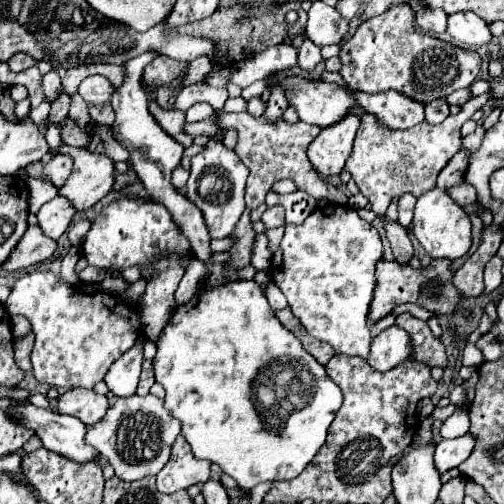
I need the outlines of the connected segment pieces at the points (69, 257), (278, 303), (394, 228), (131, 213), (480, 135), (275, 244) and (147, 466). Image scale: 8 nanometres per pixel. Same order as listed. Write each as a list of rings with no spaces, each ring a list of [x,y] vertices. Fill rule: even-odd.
[[[72,246],[68,254],[61,260],[60,275],[63,280],[69,285],[79,283],[78,274],[75,271],[75,266],[81,257],[81,249],[79,246]]]
[[[271,284],[271,286],[265,290],[265,294],[267,294],[269,306],[271,306],[273,310],[283,310],[283,308],[287,308],[287,306],[289,306],[289,304],[287,304],[287,300],[285,300],[285,296],[283,296],[283,292],[281,292],[275,284]]]
[[[385,220],[385,228],[387,228],[387,238],[391,242],[395,260],[401,264],[407,264],[413,256],[413,246],[411,246],[411,240],[407,236],[407,230],[401,224],[391,222],[391,220]]]
[[[119,198],[105,206],[97,220],[93,222],[91,230],[85,236],[83,242],[83,254],[91,266],[103,268],[103,270],[125,270],[133,264],[141,266],[141,276],[149,280],[149,272],[143,270],[145,262],[151,262],[153,256],[165,254],[165,252],[185,252],[189,250],[187,238],[179,232],[179,228],[173,224],[169,212],[165,212],[165,206],[143,200],[143,198]],[[171,238],[171,248],[169,240]]]
[[[478,125],[476,130],[462,139],[462,147],[467,148],[471,154],[479,149],[484,138],[485,130],[482,125]]]
[[[281,226],[274,229],[265,230],[265,234],[267,234],[269,240],[269,249],[271,251],[276,251],[279,247],[279,244],[283,238],[285,227]]]
[[[133,394],[125,400],[119,398],[97,424],[89,426],[85,442],[93,446],[115,468],[115,476],[119,476],[125,482],[133,482],[161,472],[161,468],[169,460],[171,444],[175,442],[179,430],[179,420],[175,420],[163,408],[163,400],[159,400],[153,394]]]

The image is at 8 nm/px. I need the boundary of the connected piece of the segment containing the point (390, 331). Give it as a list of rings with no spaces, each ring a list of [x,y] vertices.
[[[391,326],[373,338],[373,346],[367,362],[375,370],[385,372],[385,370],[393,370],[397,364],[403,364],[411,358],[413,358],[411,336],[403,328]]]

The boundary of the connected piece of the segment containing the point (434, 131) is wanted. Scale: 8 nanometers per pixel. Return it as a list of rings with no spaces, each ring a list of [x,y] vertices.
[[[489,94],[471,98],[457,116],[447,116],[441,124],[431,126],[429,122],[417,124],[417,128],[409,130],[397,130],[385,128],[385,124],[377,124],[375,116],[369,116],[367,112],[361,116],[357,138],[353,152],[347,160],[347,168],[355,180],[355,184],[361,188],[363,196],[369,198],[371,210],[383,216],[387,206],[395,196],[403,196],[407,192],[421,196],[429,192],[429,188],[435,186],[439,172],[445,168],[445,164],[457,154],[461,148],[461,124],[473,116],[475,110],[479,110],[489,100]]]

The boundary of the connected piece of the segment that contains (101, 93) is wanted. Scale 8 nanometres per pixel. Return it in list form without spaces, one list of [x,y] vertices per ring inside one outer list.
[[[89,76],[79,84],[79,96],[87,102],[87,106],[103,106],[109,104],[109,96],[113,96],[117,88],[105,76]]]

